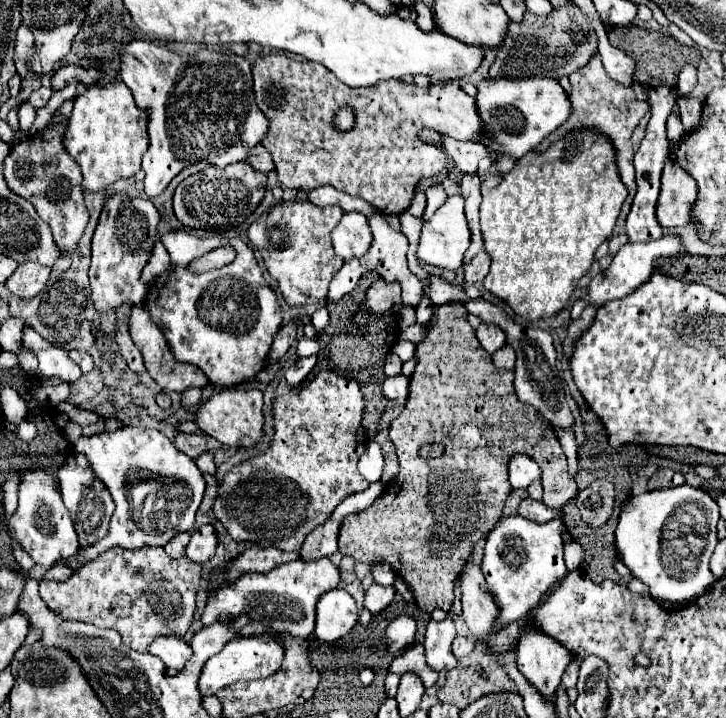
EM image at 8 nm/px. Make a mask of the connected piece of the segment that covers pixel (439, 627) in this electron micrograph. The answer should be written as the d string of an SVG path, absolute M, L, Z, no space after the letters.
M447 616L441 622L431 620L427 624L427 632L425 632L425 640L423 640L423 648L425 648L425 658L427 664L435 670L451 670L457 666L455 656L451 654L451 642L455 638L455 624L453 620Z

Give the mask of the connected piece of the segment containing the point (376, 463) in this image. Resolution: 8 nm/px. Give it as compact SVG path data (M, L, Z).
M369 440L365 452L361 454L361 458L359 458L359 462L357 462L359 474L361 474L367 482L377 482L377 480L381 480L383 466L385 466L385 460L383 460L381 446L379 446L375 440Z

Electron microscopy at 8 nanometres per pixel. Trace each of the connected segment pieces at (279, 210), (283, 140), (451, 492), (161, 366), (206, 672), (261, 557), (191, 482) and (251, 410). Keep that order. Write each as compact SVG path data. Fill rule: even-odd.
M281 202L249 226L249 240L261 252L271 278L279 284L289 306L311 306L327 300L329 284L343 266L343 260L331 246L331 230L343 214L339 206L321 208L311 202Z
M281 54L259 56L253 64L253 82L255 100L259 108L267 114L267 118L271 118L271 130L261 144L273 156L279 182L287 188L305 192L329 184L349 196L363 198L381 214L403 214L411 206L417 182L423 178L437 176L447 164L447 156L443 149L419 140L417 134L421 128L431 126L439 132L447 130L447 135L471 142L491 140L491 134L485 130L485 124L481 122L475 98L471 98L461 86L453 82L445 82L445 86L431 84L421 88L399 80L385 80L367 88L351 88L339 82L339 78L335 78L335 74L331 74L331 70L327 70L319 62L299 62ZM339 106L353 108L355 126L351 130L343 132L335 128L335 114Z
M463 302L433 306L433 316L429 320L431 328L415 348L417 364L409 380L405 412L389 426L389 436L399 458L399 474L385 484L385 492L369 506L369 510L347 516L339 532L341 554L365 564L389 564L395 576L407 582L423 612L431 612L433 608L443 608L447 612L451 608L455 580L471 558L477 540L487 536L501 518L505 498L509 496L507 458L511 454L521 452L535 458L543 472L543 502L550 508L561 511L578 490L576 482L567 474L565 454L555 430L539 418L537 410L531 410L531 406L523 406L523 402L517 400L513 372L495 370L491 356L479 346L467 316L469 312ZM431 442L443 442L445 454L435 460L421 460L419 448Z
M139 304L139 306L133 306L131 308L131 318L129 318L129 334L135 342L135 346L141 350L143 354L143 360L145 360L145 366L151 374L151 378L163 386L163 390L169 390L169 392L185 392L187 388L193 388L193 386L207 386L209 384L209 378L205 376L203 370L195 368L195 366L189 366L189 364L177 364L175 358L171 356L169 352L169 346L165 342L165 336L161 332L161 328L151 320L151 314L149 310L145 308L145 304Z
M269 632L253 634L253 636L237 636L235 640L227 642L219 654L209 658L203 666L201 678L199 678L199 690L201 694L217 694L221 688L237 682L237 680L259 680L267 678L275 670L279 670L283 656L285 656L285 644L271 636Z
M249 548L233 560L229 572L221 570L219 574L213 574L215 582L211 584L211 590L215 590L221 580L233 580L243 572L269 572L273 566L299 558L299 552L281 552L279 548Z
M123 426L113 432L79 436L75 450L87 456L91 470L113 496L115 512L109 524L109 536L81 548L65 564L77 570L113 546L143 548L165 546L179 532L193 528L195 512L205 494L205 480L195 460L175 448L175 444L153 428Z
M225 390L201 404L197 410L197 426L207 432L209 436L217 438L225 446L233 448L253 448L257 446L265 432L263 432L263 392L261 390Z

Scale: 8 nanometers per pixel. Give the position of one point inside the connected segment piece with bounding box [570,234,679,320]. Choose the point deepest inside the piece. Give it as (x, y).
(632, 266)

